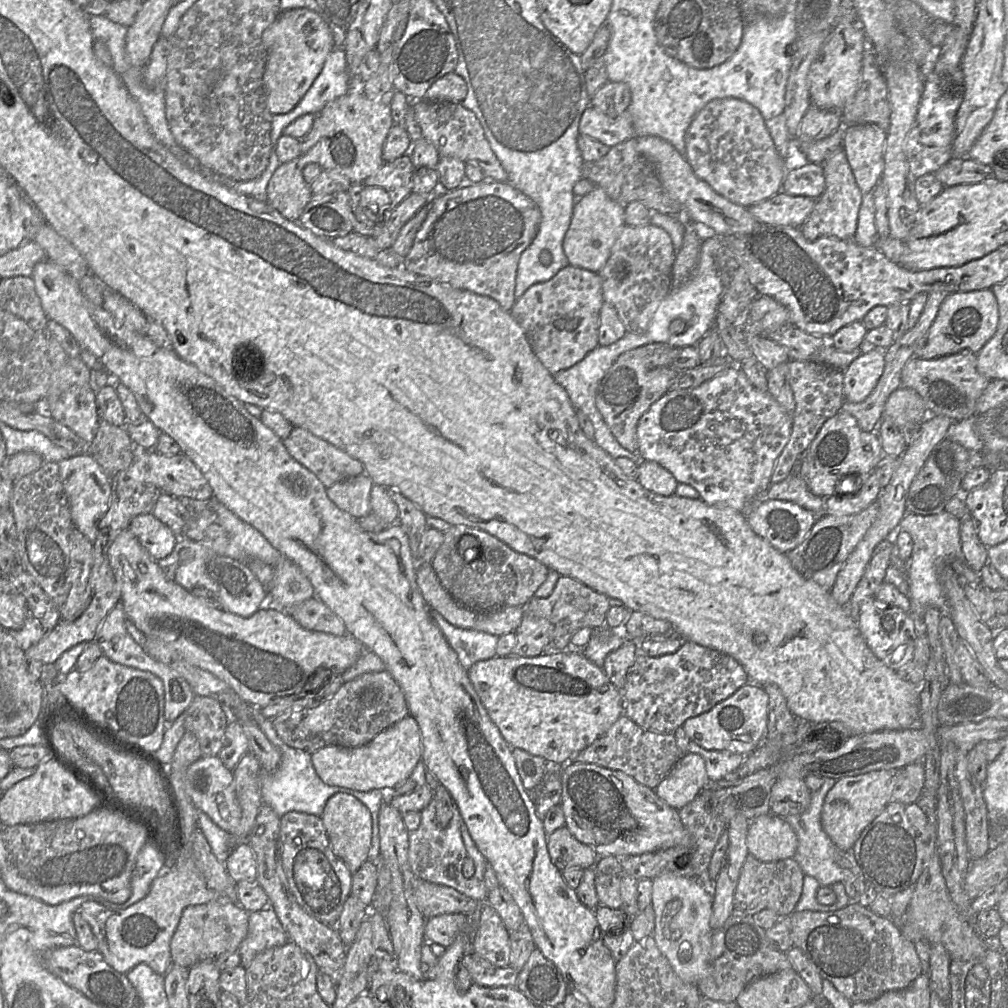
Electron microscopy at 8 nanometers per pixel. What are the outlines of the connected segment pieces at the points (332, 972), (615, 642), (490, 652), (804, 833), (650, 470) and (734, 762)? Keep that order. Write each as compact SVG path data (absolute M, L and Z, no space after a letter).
M263 804L257 814L254 826L248 836L256 866L257 883L265 891L271 908L275 911L290 941L311 955L318 971L328 975L336 985L343 974L346 947L335 927L327 926L310 917L296 902L282 866L280 842L280 817L268 805Z
M604 625L599 627L601 630L597 634L593 630L589 642L583 648L583 655L597 667L602 668L605 658L628 639L622 627L623 625L619 628L610 628Z
M430 610L430 615L456 652L464 669L468 670L476 662L496 656L496 646L500 636L456 627L435 610Z
M825 778L822 786L811 792L809 807L804 812L783 818L792 827L798 839L798 847L793 859L797 861L805 875L814 877L823 887L832 886L836 882L844 882L853 876L862 876L853 848L850 850L839 849L821 825L824 799L836 781L832 778Z
M643 460L638 466L637 481L647 490L662 496L674 494L677 480L670 471L655 461Z
M691 740L686 752L699 754L703 757L709 782L717 782L733 777L746 757L729 751L706 750Z

